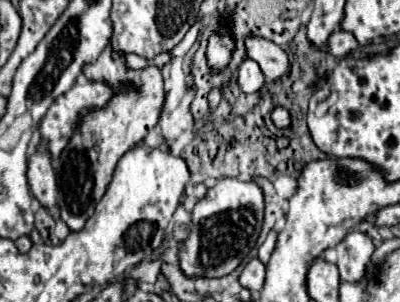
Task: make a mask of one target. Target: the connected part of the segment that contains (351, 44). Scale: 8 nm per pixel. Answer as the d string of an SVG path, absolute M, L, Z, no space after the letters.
M335 30L329 40L327 40L327 46L325 50L329 54L333 54L335 58L345 58L349 52L353 52L357 48L357 40L353 34L345 32L345 30Z

